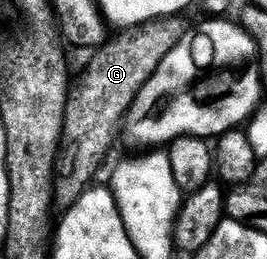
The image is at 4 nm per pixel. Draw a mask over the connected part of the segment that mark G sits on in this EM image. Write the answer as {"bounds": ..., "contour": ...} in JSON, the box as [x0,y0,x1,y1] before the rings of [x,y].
{"bounds":[53,17,189,213],"contour":[[[183,17],[155,19],[134,30],[127,29],[116,37],[108,38],[102,47],[94,52],[91,64],[83,77],[81,87],[68,98],[63,122],[63,142],[59,161],[55,164],[55,191],[53,207],[56,212],[65,213],[96,182],[95,174],[103,167],[119,126],[131,114],[131,107],[141,89],[157,73],[161,61],[169,57],[183,38],[189,24]]]}

